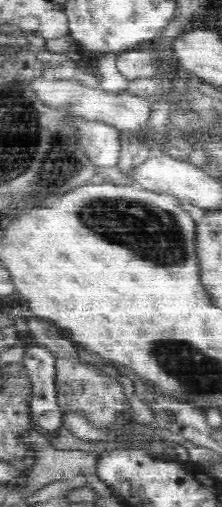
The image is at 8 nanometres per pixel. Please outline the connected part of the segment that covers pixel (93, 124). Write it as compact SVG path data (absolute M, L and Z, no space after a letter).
M86 121L81 129L85 150L93 163L106 169L116 166L123 151L123 134L115 126L99 121Z

